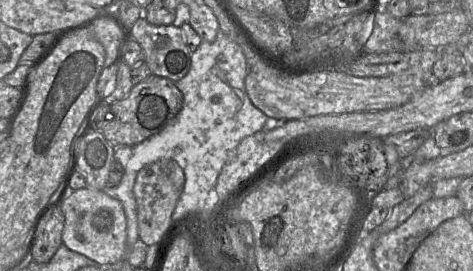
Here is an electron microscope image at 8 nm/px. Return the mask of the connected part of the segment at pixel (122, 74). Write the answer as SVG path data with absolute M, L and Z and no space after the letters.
M121 59L116 65L104 68L103 71L109 74L109 83L105 86L105 76L103 76L98 89L102 101L112 104L126 98L134 86L131 80L131 67Z

